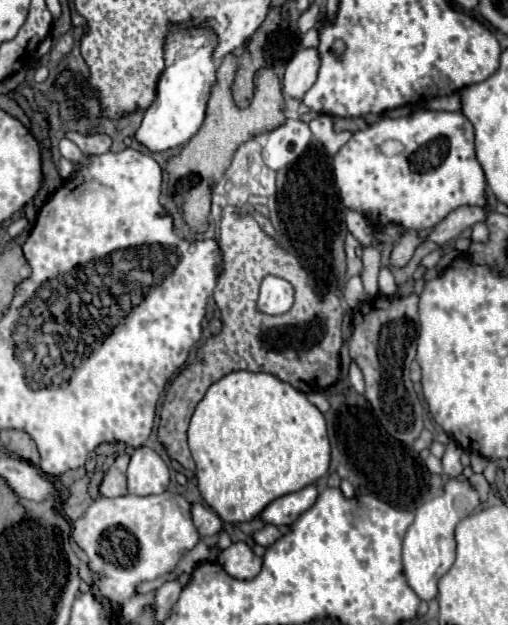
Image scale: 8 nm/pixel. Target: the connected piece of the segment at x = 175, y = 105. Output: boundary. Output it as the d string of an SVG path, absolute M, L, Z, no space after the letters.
M193 22L171 24L165 38L165 70L157 84L157 96L153 104L145 110L141 128L137 130L137 140L143 142L151 152L163 152L175 146L183 146L199 130L207 100L211 96L211 84L217 80L217 66L213 62L213 52L219 44L215 30L211 26L197 26Z

